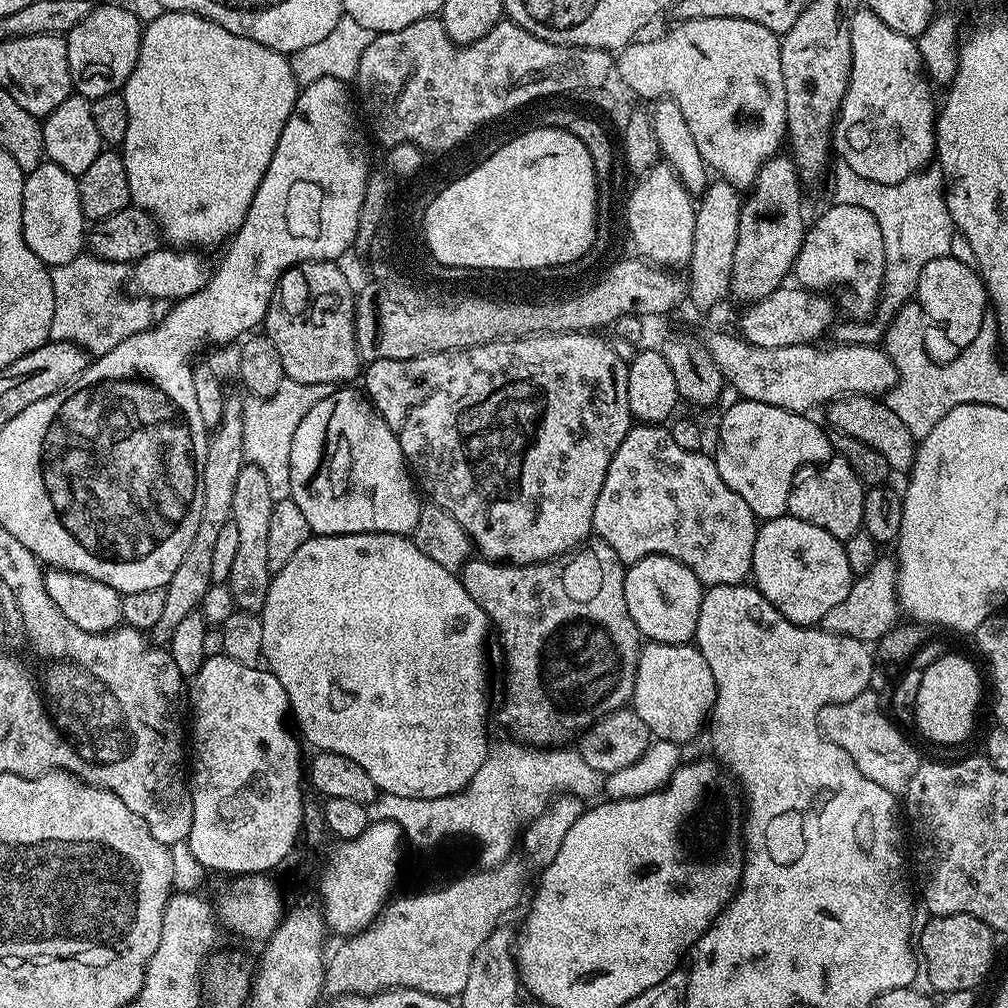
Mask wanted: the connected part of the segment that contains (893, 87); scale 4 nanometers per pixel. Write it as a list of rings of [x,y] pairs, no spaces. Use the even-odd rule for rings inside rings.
[[[872,16],[872,69],[868,72],[868,84],[860,88],[860,72],[853,70],[848,83],[849,93],[840,107],[841,113],[847,114],[852,108],[852,124],[837,123],[832,130],[834,152],[839,159],[846,162],[855,173],[872,182],[896,183],[910,178],[933,163],[936,150],[936,117],[935,111],[928,112],[928,103],[932,92],[928,89],[929,77],[920,61],[920,49],[917,41],[911,36],[898,34],[882,18]]]

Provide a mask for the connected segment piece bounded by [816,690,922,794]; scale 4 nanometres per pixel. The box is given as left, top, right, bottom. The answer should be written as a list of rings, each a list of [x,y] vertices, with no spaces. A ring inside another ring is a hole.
[[[863,692],[841,704],[827,704],[817,714],[816,723],[827,740],[834,742],[834,746],[842,746],[842,750],[854,758],[854,766],[858,766],[870,782],[878,782],[878,786],[900,794],[907,789],[910,778],[914,778],[914,770],[918,770],[922,756],[899,732],[901,729],[890,719],[885,705],[884,708],[880,705],[874,692]]]

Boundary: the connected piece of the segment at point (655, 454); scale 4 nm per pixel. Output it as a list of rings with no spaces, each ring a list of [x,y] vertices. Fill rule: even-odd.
[[[637,423],[626,434],[626,438],[622,438],[622,446],[618,446],[618,450],[610,462],[610,470],[606,470],[606,482],[602,482],[602,494],[598,494],[598,502],[594,502],[592,531],[599,540],[606,542],[606,546],[610,546],[610,550],[614,550],[614,554],[618,554],[618,558],[625,566],[637,564],[638,561],[647,556],[669,556],[682,562],[682,566],[694,570],[696,577],[705,586],[743,584],[749,579],[752,571],[752,559],[754,558],[754,538],[758,527],[758,517],[750,510],[750,506],[746,506],[746,502],[739,494],[734,494],[734,490],[730,490],[730,486],[726,486],[726,482],[722,482],[722,474],[718,474],[715,459],[711,455],[704,455],[703,451],[682,450],[682,446],[678,446],[678,442],[674,442],[671,431],[658,424]]]

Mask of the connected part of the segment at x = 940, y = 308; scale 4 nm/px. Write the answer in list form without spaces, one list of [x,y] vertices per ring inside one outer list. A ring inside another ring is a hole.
[[[956,254],[934,258],[918,278],[915,299],[922,306],[925,317],[944,331],[944,336],[957,349],[970,346],[982,330],[982,322],[989,315],[990,301],[979,272],[967,259],[959,260]],[[968,263],[968,264],[967,264]]]

